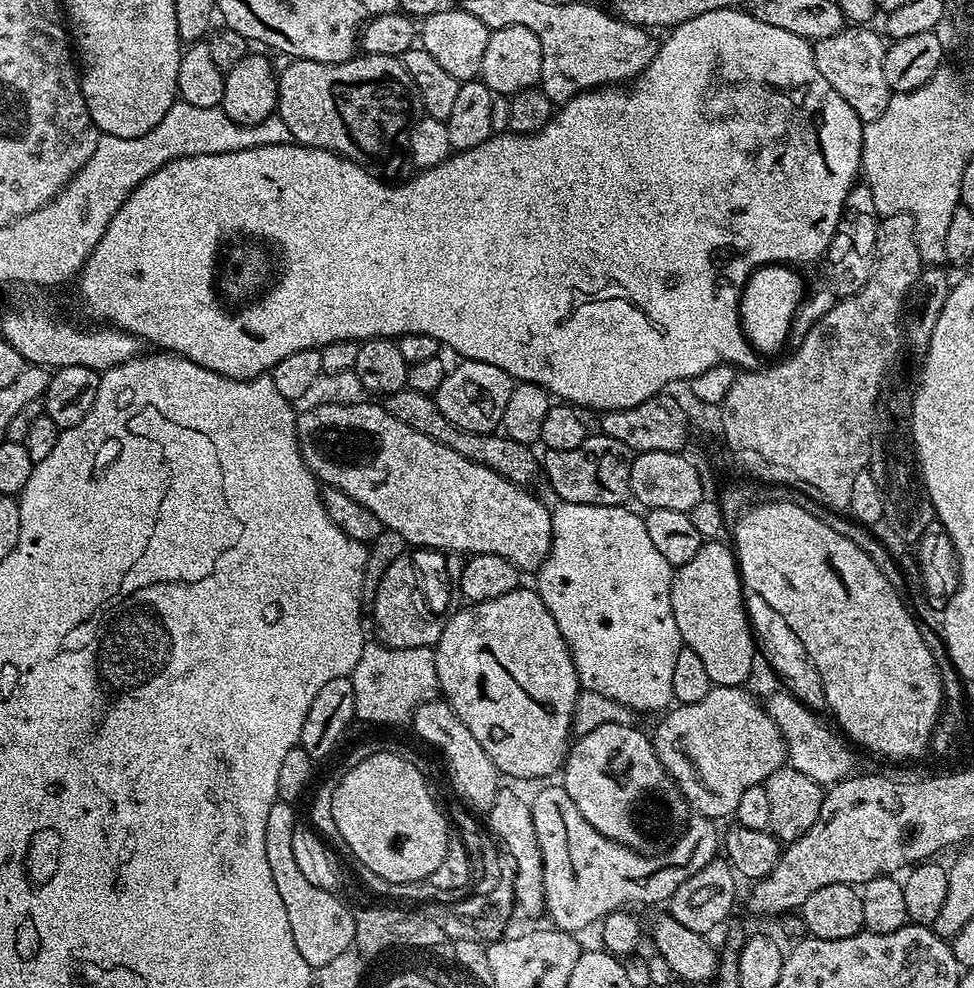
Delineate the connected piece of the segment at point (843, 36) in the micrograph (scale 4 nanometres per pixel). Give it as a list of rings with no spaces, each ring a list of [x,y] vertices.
[[[848,26],[844,31],[830,34],[830,38],[822,38],[812,44],[814,66],[818,66],[822,78],[826,78],[826,82],[830,82],[830,86],[834,86],[842,98],[846,98],[850,110],[858,114],[861,122],[878,118],[878,114],[886,110],[890,95],[882,71],[886,40],[879,31],[876,33],[872,30],[868,26]]]

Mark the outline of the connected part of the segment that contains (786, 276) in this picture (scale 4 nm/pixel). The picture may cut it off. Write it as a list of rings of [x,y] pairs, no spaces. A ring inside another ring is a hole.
[[[764,260],[748,268],[739,294],[741,341],[750,354],[750,369],[768,366],[803,342],[810,287],[802,280],[805,265],[786,260]]]

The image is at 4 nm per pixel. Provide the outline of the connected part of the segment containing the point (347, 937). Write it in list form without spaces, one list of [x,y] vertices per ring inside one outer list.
[[[277,799],[274,806],[270,806],[270,814],[266,817],[266,862],[270,862],[270,874],[274,874],[274,886],[278,886],[278,895],[282,898],[282,906],[286,906],[286,918],[290,922],[290,934],[294,934],[294,946],[298,946],[298,954],[306,958],[306,962],[313,969],[326,965],[342,954],[343,951],[353,947],[355,938],[355,918],[353,909],[347,908],[336,897],[335,891],[319,889],[306,879],[297,867],[297,861],[293,855],[293,835],[298,823],[297,809],[285,800]]]

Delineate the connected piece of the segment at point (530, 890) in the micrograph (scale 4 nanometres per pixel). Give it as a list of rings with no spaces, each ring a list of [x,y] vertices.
[[[508,786],[501,787],[500,793],[498,793],[497,796],[494,798],[494,806],[490,806],[490,810],[486,814],[486,827],[489,831],[489,833],[491,833],[491,835],[493,837],[495,837],[495,839],[497,841],[499,841],[499,843],[502,845],[502,848],[503,848],[502,843],[504,843],[505,849],[503,848],[503,851],[506,853],[506,856],[507,856],[506,851],[508,851],[509,858],[512,859],[514,863],[516,863],[516,880],[514,879],[514,887],[516,889],[517,905],[519,905],[520,908],[527,911],[530,916],[533,916],[535,918],[539,917],[541,915],[541,913],[543,913],[545,911],[545,908],[546,908],[546,877],[544,874],[544,859],[542,858],[542,854],[540,853],[540,847],[538,846],[538,834],[534,834],[534,818],[532,817],[531,803],[529,803],[529,801],[527,799],[523,800],[523,798],[520,797],[518,793],[511,792],[511,790],[508,789]]]

